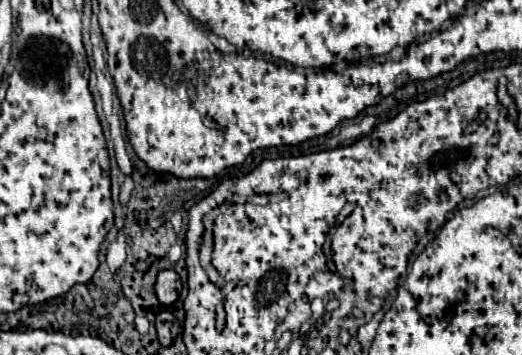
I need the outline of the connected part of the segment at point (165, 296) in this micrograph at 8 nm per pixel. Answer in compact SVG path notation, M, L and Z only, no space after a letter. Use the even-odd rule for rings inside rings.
M164 269L158 273L156 295L162 305L172 305L182 291L182 281L174 269Z

